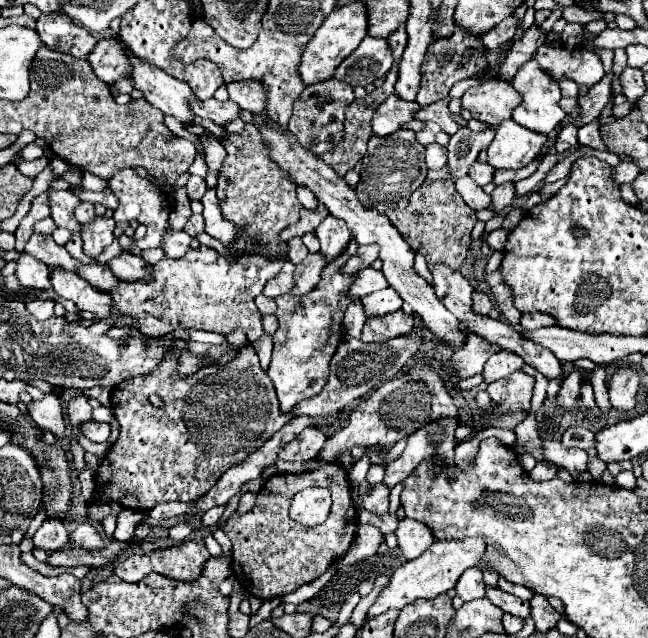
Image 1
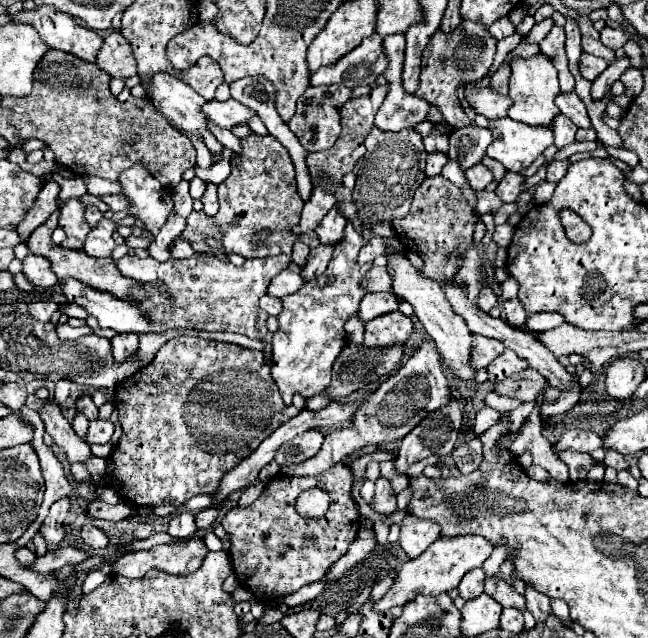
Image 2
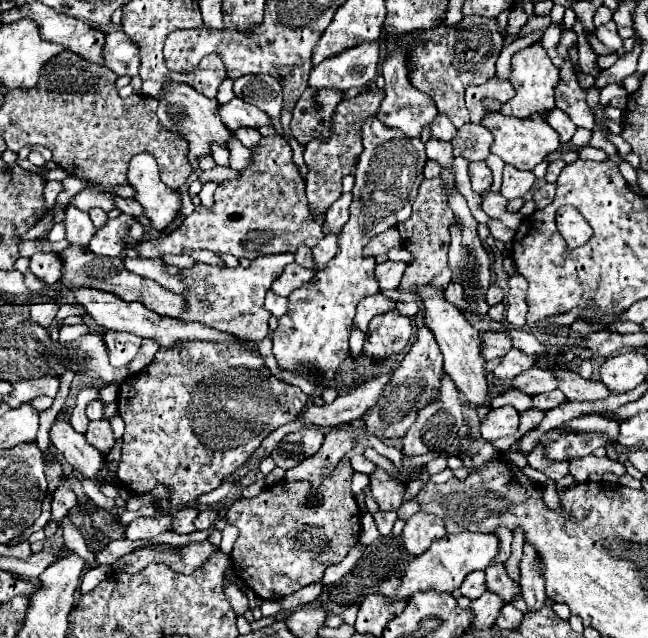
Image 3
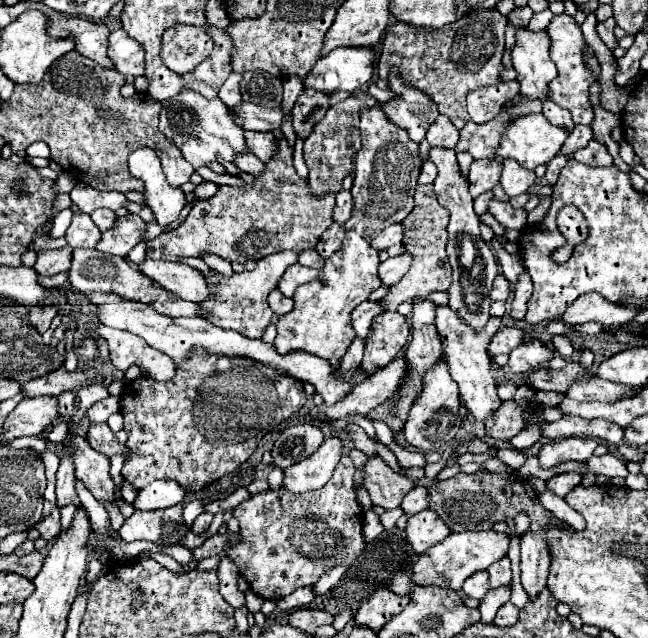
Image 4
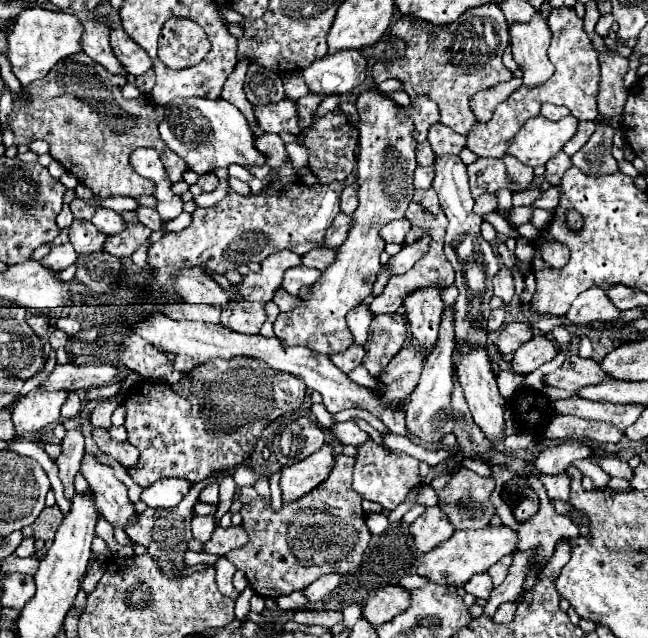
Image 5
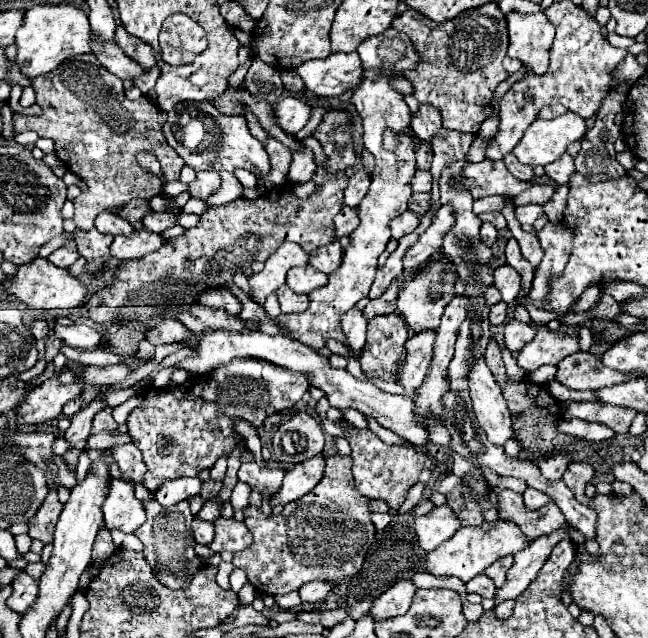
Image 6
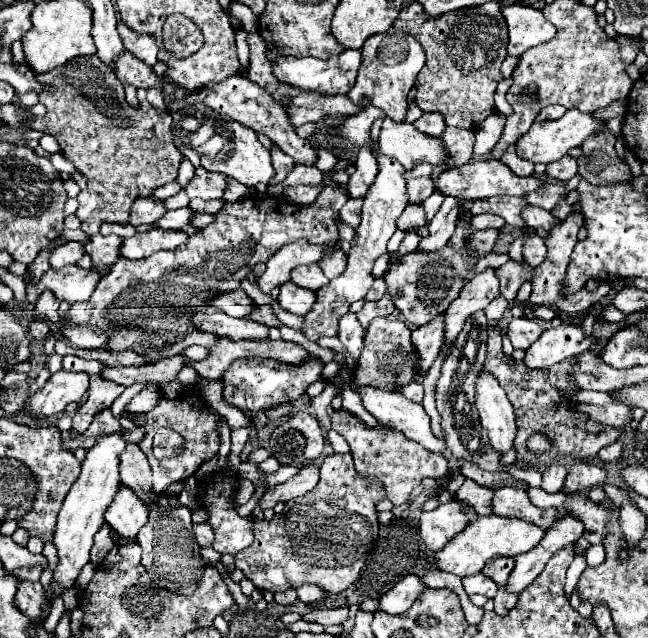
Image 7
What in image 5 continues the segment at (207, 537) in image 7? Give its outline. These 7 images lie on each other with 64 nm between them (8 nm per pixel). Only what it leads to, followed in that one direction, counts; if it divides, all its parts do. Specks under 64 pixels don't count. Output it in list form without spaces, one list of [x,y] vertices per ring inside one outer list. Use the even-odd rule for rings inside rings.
[[[194,516],[192,518],[192,534],[200,542],[208,542],[214,532],[214,518],[212,516]]]

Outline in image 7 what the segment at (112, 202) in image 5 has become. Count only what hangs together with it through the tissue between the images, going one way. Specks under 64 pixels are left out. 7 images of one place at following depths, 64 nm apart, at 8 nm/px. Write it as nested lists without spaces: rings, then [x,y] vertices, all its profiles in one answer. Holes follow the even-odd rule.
[[[136,198],[136,202],[132,204],[132,224],[140,226],[140,224],[154,224],[156,220],[160,220],[166,214],[166,206],[160,200],[154,198]]]

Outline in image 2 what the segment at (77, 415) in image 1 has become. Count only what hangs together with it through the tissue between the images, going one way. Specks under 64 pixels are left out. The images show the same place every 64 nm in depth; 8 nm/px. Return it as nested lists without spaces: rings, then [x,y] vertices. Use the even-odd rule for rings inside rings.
[[[80,396],[76,400],[76,410],[80,410],[88,420],[96,420],[98,418],[98,408],[92,402],[92,398],[88,398],[88,396]]]

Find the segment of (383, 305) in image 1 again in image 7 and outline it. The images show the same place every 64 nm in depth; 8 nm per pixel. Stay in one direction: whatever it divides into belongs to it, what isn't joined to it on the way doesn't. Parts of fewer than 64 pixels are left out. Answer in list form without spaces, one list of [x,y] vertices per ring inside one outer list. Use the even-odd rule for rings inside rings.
[[[344,314],[338,326],[338,338],[342,342],[342,346],[352,354],[354,360],[358,360],[360,352],[362,352],[362,338],[364,338],[364,330],[360,326],[360,322],[356,320],[356,314]]]

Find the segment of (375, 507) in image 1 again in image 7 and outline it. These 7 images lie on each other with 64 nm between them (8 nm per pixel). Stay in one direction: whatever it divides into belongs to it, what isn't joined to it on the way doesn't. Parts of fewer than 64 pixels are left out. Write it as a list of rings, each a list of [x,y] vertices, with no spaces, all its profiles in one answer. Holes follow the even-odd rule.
[[[346,408],[334,410],[332,416],[332,428],[346,438],[346,442],[352,448],[352,458],[356,472],[368,478],[376,478],[386,488],[386,498],[392,500],[394,506],[404,504],[410,498],[410,492],[422,482],[422,478],[436,478],[442,480],[448,476],[448,460],[442,454],[428,452],[426,448],[420,448],[420,444],[408,440],[406,436],[400,436],[402,432],[388,428],[386,424],[378,424],[376,428],[366,426],[356,414],[348,412]]]

